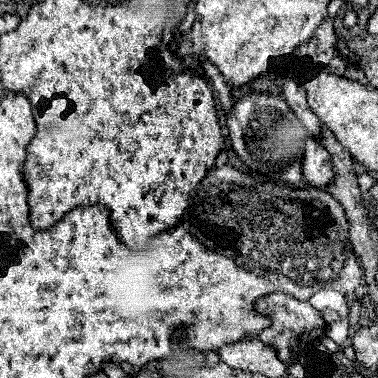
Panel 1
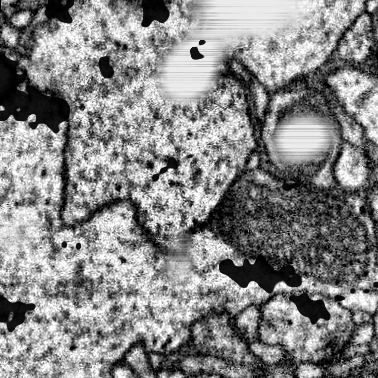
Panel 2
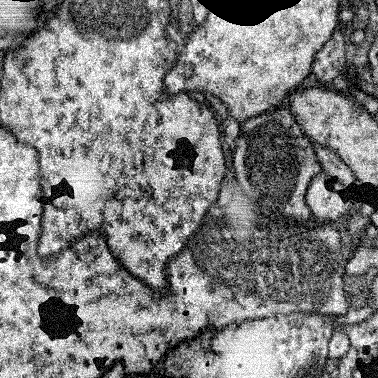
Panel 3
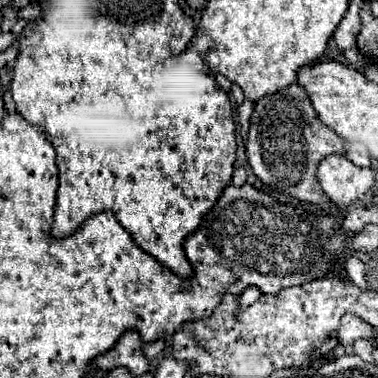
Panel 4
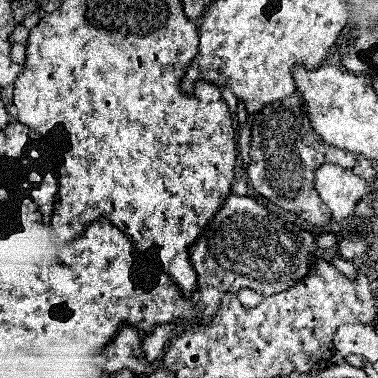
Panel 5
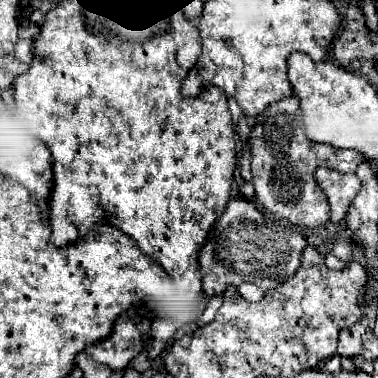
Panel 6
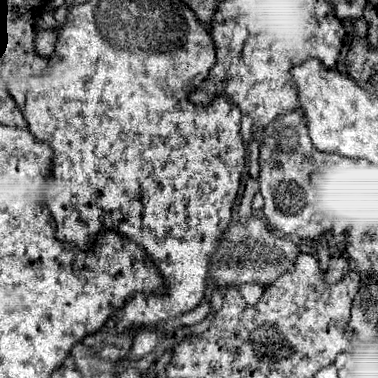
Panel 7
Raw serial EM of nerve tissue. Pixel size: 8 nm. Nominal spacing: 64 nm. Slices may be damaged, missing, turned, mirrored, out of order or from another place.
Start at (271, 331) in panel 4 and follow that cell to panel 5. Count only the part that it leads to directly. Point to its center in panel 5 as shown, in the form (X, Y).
(241, 346)

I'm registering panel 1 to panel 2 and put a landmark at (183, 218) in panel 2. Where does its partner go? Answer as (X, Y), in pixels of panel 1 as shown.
(152, 223)

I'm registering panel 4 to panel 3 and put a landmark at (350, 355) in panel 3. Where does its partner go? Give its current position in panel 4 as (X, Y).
(362, 333)

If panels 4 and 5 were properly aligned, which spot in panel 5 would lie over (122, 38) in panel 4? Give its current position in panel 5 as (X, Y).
(125, 42)

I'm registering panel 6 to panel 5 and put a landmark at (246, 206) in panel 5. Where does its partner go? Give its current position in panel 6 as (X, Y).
(246, 206)

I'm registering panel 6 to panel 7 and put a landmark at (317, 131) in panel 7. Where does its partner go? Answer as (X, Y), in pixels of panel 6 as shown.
(308, 120)

